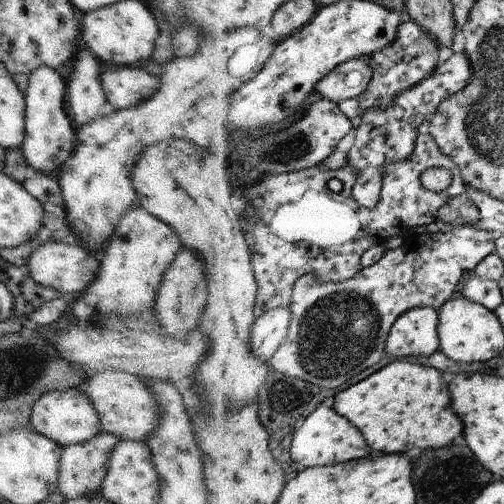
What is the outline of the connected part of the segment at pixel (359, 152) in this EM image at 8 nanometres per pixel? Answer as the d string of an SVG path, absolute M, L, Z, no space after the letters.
M464 51L454 53L454 56L441 64L437 71L428 79L402 95L388 109L373 109L363 113L357 121L356 146L352 149L349 162L358 172L358 182L355 187L355 199L369 209L375 209L382 200L385 185L385 168L390 163L408 160L417 147L417 138L428 129L430 121L440 110L441 104L451 96L462 92L462 89L473 77L470 59Z

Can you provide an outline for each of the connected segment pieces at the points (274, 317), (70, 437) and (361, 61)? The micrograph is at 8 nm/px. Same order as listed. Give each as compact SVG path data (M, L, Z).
M280 307L257 319L251 336L252 352L265 363L270 364L274 355L281 350L293 323L293 312Z
M70 387L65 391L52 391L41 396L32 405L28 428L53 440L61 447L81 443L101 430L98 413L91 400L77 387Z
M358 57L341 64L318 83L317 92L322 98L337 103L350 98L358 99L373 81L374 69L371 62L371 57Z

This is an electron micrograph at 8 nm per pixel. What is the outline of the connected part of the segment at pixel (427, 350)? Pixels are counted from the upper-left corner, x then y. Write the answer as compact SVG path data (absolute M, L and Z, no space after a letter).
M432 307L409 310L392 327L387 354L397 359L436 354L442 344L440 319L441 312Z

